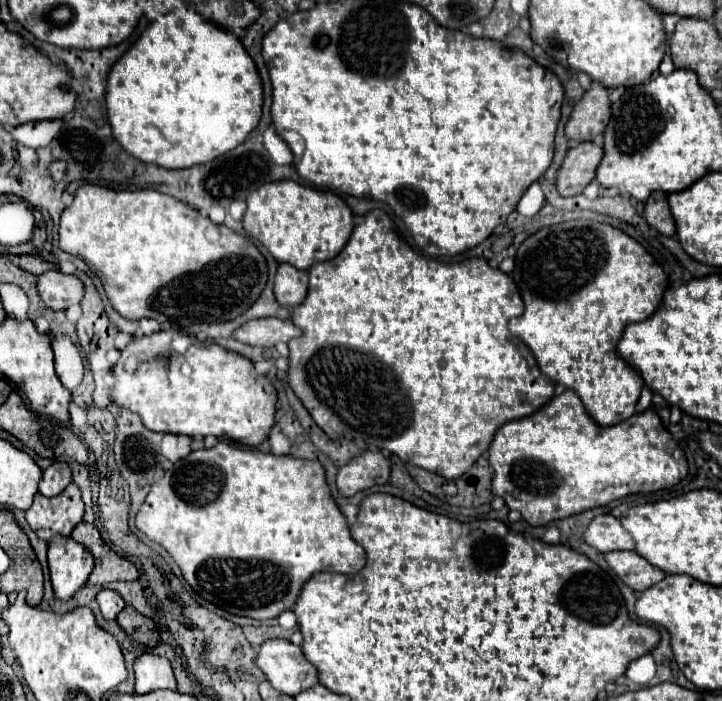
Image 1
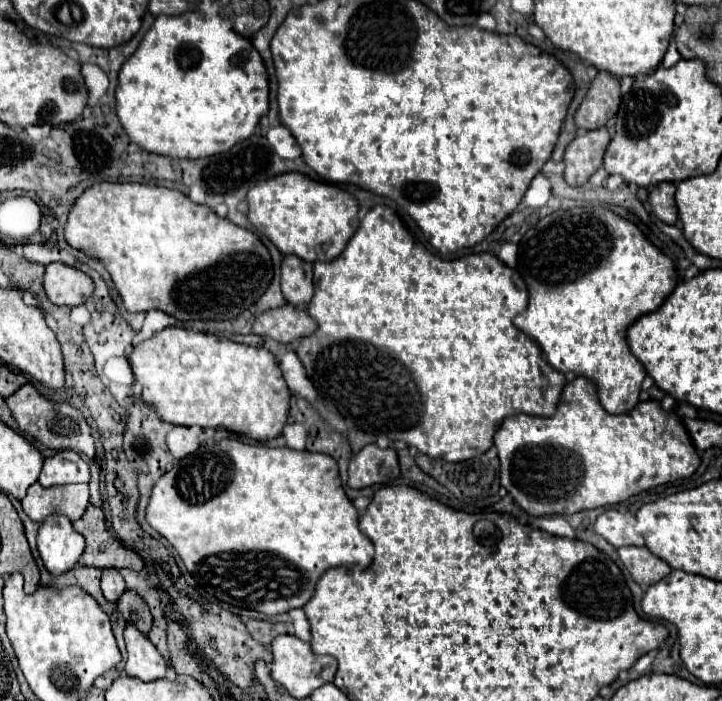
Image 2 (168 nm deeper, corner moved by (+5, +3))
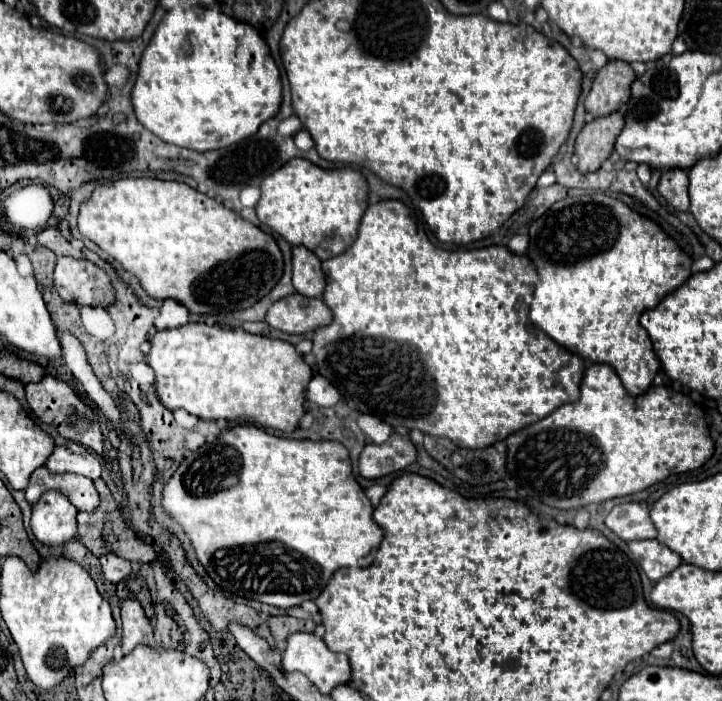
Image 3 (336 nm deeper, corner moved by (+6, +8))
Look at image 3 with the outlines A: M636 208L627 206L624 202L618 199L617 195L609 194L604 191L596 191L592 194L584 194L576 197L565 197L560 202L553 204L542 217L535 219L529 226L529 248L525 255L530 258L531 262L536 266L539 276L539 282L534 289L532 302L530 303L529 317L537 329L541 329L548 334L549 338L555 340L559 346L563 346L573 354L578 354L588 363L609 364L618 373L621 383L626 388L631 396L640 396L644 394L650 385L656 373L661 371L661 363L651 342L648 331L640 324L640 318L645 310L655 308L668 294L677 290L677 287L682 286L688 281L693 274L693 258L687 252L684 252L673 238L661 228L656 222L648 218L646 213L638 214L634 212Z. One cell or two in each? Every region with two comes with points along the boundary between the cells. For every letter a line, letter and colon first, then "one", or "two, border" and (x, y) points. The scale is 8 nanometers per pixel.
A: one

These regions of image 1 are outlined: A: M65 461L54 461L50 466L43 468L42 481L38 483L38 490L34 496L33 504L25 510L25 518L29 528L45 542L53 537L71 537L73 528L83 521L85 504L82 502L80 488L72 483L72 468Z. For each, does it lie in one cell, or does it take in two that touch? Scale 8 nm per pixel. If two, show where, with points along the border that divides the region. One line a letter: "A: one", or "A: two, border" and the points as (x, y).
A: two, border (71, 483), (52, 496), (38, 493)

